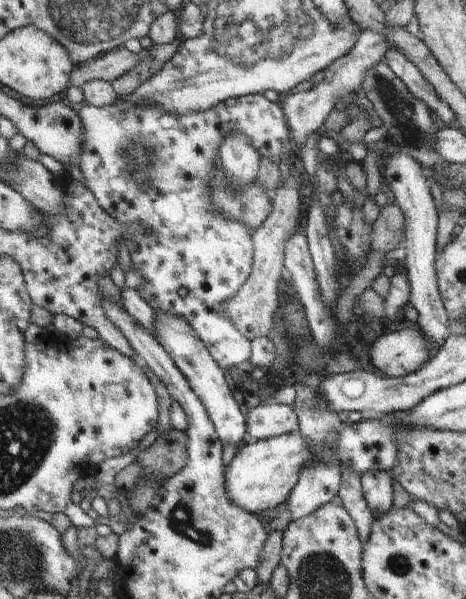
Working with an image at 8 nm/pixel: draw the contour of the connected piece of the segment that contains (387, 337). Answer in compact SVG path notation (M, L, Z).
M414 329L382 333L368 349L371 365L386 377L399 378L415 372L428 361L433 349L429 341Z

